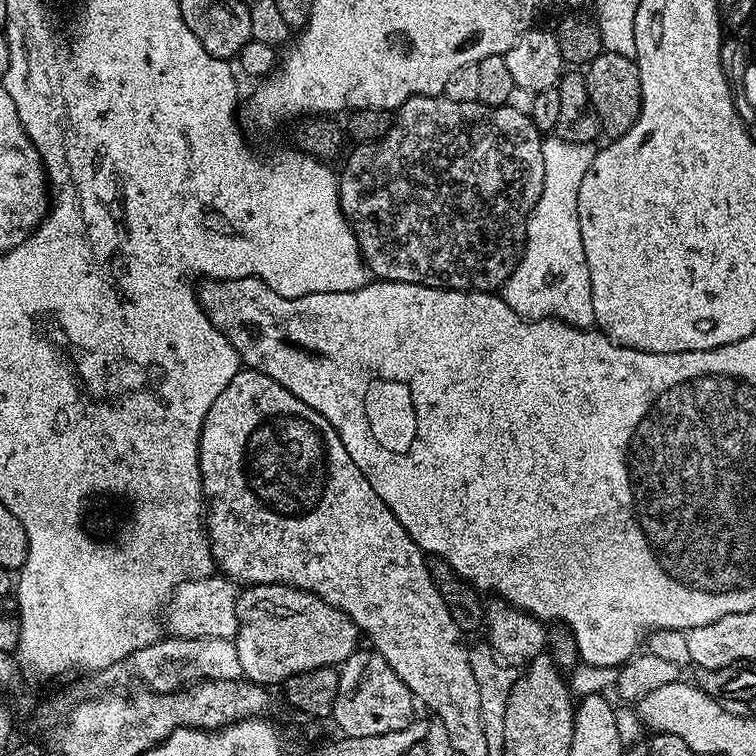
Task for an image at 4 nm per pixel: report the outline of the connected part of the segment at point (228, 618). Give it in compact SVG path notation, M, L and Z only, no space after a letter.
M222 574L187 580L177 586L165 605L165 631L171 637L190 638L191 640L200 637L233 639L239 628L239 616L236 608L237 595L237 585Z

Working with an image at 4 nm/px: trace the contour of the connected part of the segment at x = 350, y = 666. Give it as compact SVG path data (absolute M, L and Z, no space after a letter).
M367 651L352 652L350 658L339 665L338 698L334 698L334 710L330 717L331 723L336 723L343 735L354 738L366 738L370 734L386 734L386 730L405 728L414 718L414 697L406 682L402 682L402 678L390 670L390 662L386 662L380 652Z

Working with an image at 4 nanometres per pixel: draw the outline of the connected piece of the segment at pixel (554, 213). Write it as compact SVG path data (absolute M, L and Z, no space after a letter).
M552 134L544 140L542 162L544 163L544 185L538 202L528 215L524 253L510 278L504 283L504 301L525 320L547 320L555 318L575 328L592 328L595 325L594 298L590 286L590 270L586 266L586 254L582 250L582 230L578 226L578 188L586 170L590 170L594 148L592 144L566 142Z

